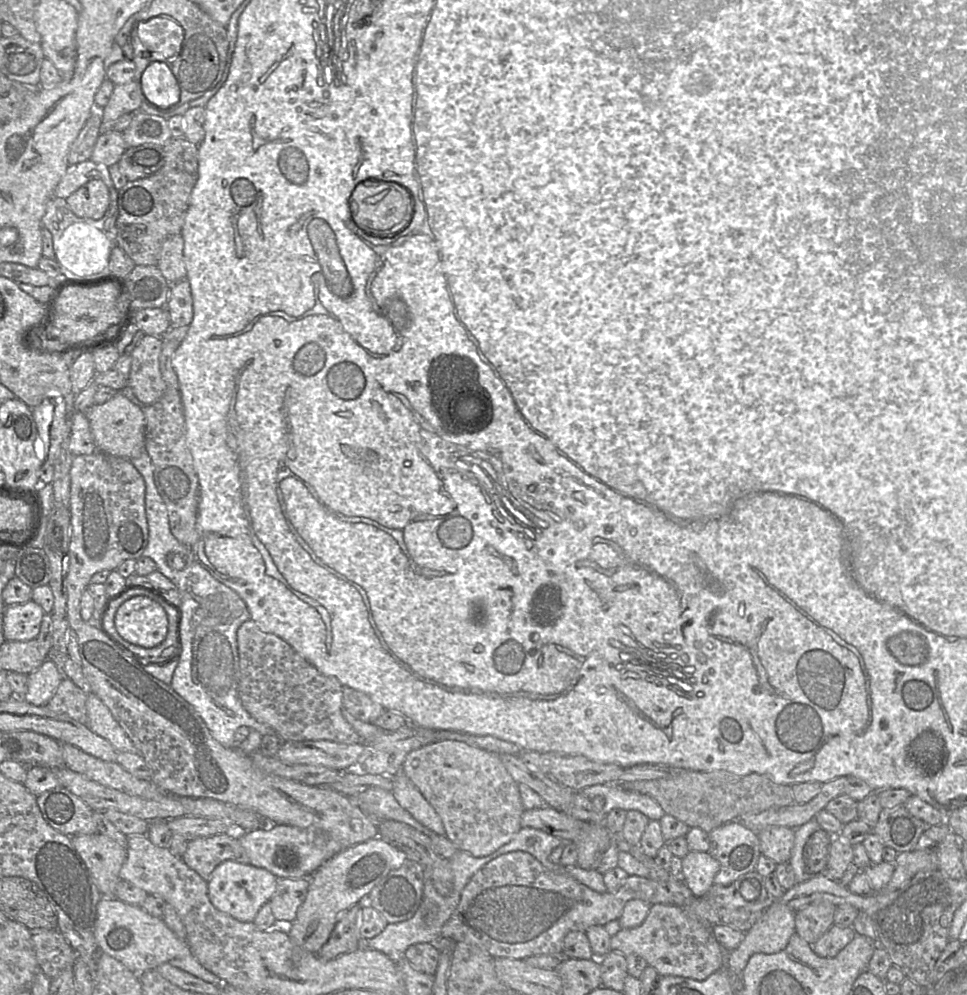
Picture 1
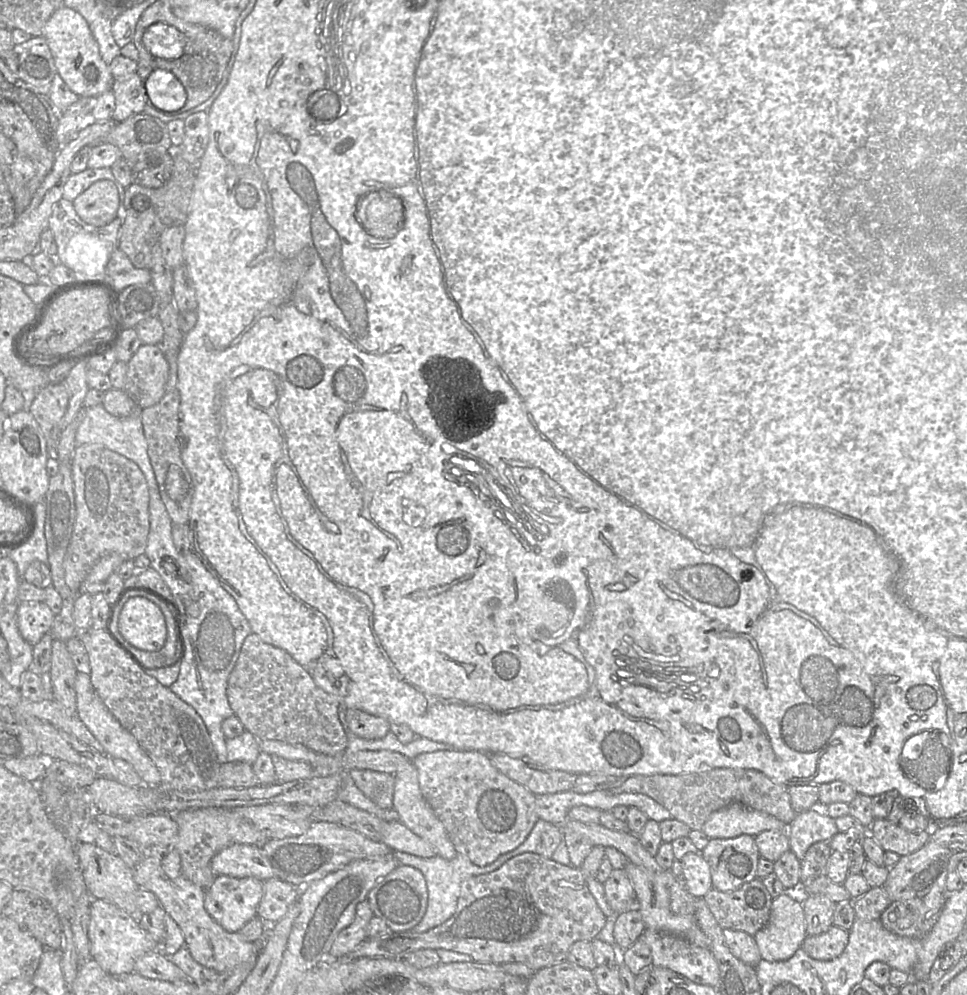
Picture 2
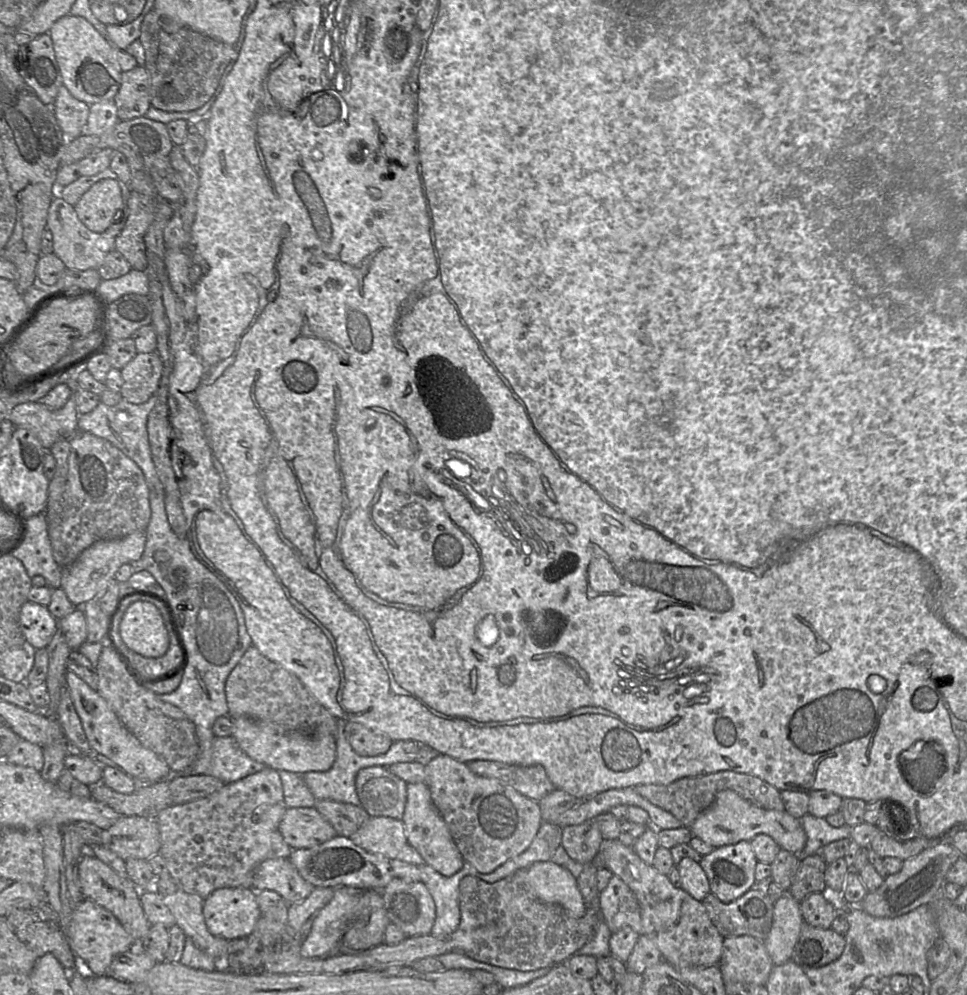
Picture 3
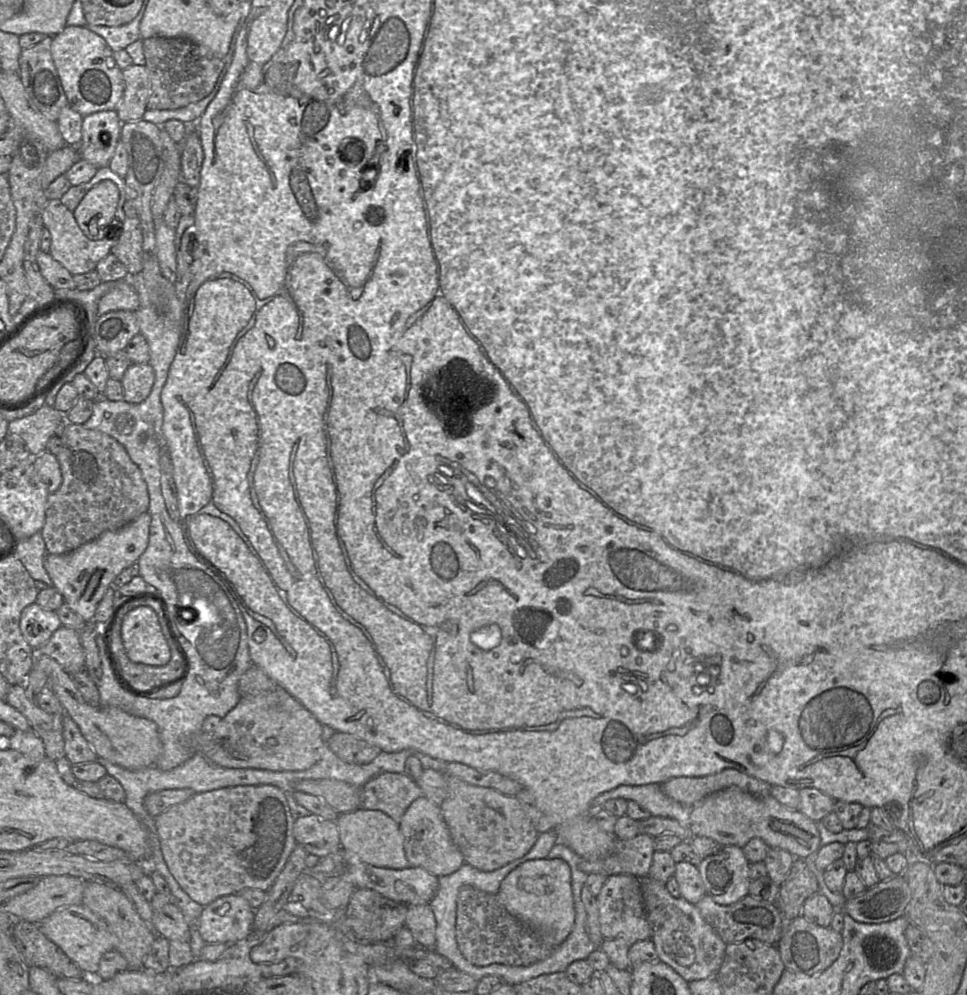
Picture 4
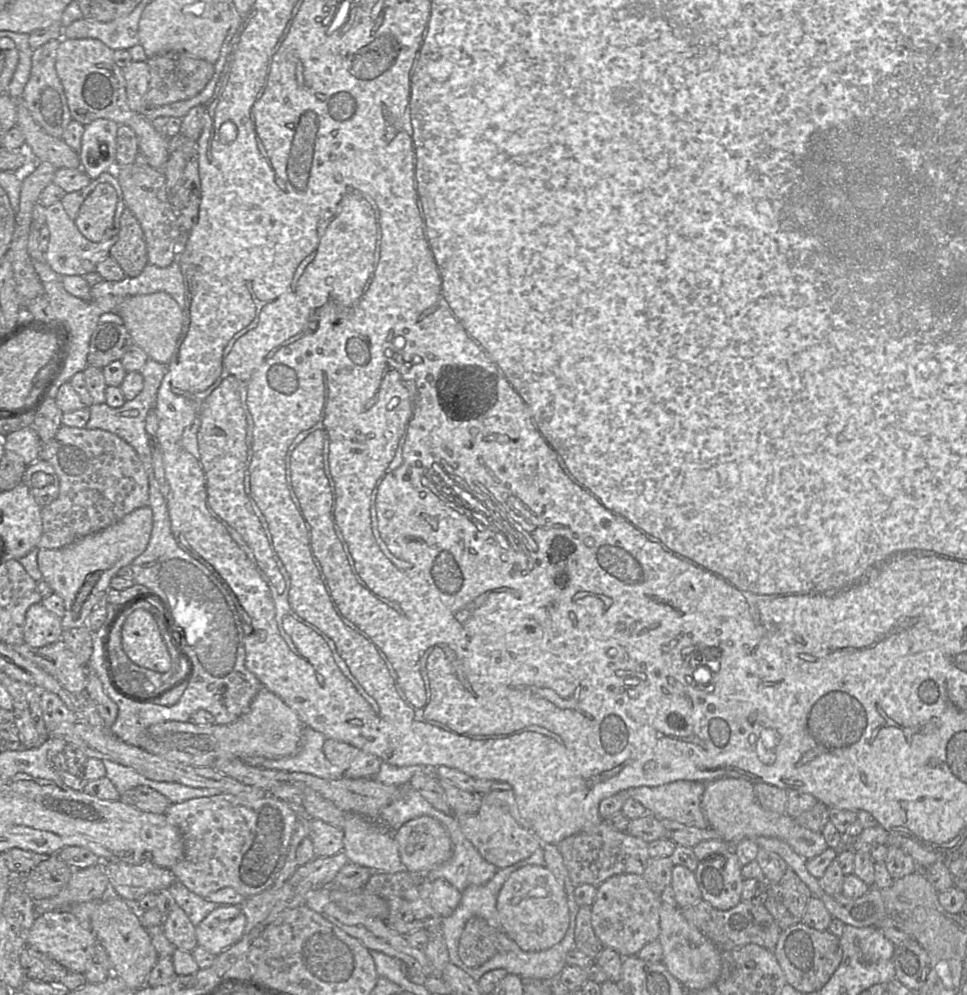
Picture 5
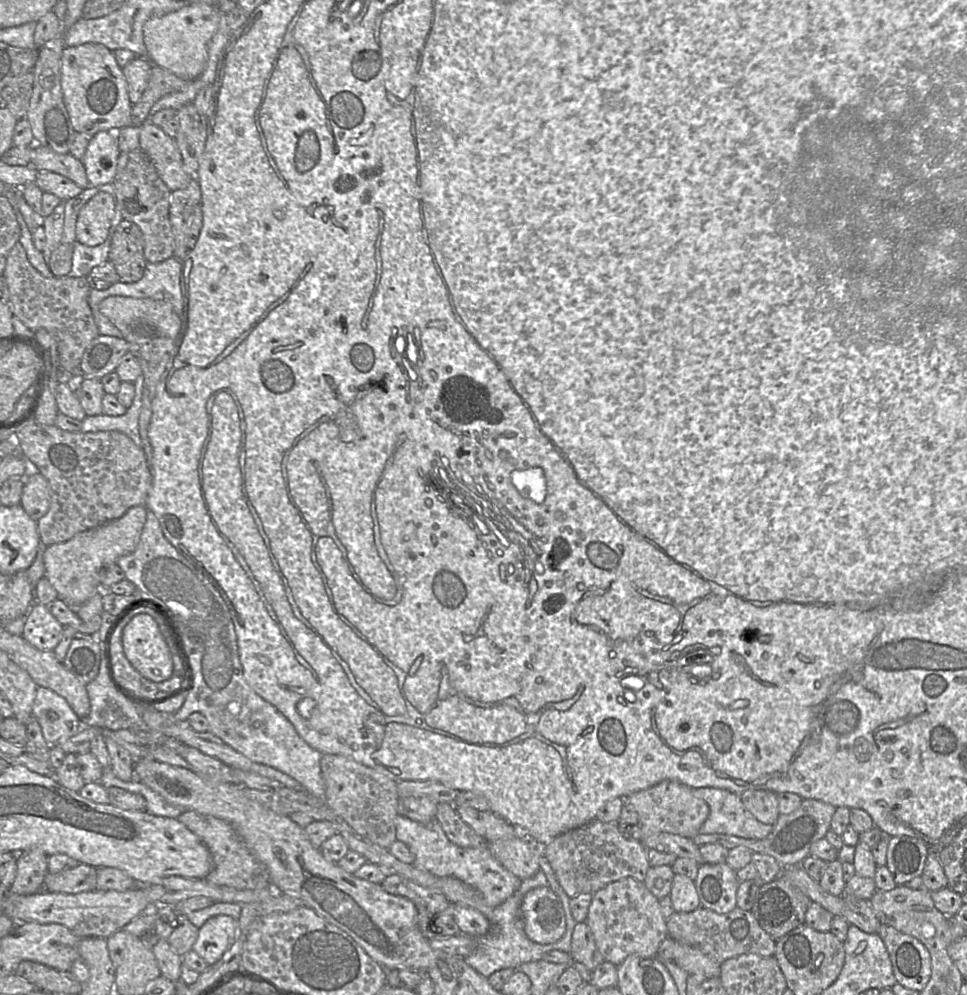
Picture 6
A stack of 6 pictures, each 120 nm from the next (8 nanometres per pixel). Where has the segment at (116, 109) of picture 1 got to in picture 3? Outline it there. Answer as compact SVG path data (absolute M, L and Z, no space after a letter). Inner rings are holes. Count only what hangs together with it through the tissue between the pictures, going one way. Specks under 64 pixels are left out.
M144 66L122 72L121 83L113 101L119 120L144 117L151 106L149 101L150 76Z

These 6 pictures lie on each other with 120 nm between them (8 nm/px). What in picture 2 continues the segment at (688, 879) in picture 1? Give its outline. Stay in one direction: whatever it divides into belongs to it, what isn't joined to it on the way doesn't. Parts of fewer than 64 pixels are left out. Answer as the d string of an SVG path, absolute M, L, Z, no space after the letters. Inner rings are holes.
M700 852L685 854L681 862L686 889L694 896L704 897L713 887L710 865Z

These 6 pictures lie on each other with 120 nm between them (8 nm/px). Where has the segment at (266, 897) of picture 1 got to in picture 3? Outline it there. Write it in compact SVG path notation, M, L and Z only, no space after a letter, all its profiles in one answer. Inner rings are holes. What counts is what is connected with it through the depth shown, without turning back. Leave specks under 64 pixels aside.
M245 887L216 889L204 899L203 915L214 936L228 941L248 937L261 916L256 891Z

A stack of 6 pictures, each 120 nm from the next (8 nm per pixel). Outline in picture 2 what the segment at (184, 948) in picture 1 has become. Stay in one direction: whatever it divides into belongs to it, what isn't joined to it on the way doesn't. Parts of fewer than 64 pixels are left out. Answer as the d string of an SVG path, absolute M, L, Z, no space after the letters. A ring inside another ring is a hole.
M92 899L88 926L90 957L110 975L126 976L135 970L136 961L144 954L159 949L151 935L139 924L137 917L129 915L113 903L103 899Z

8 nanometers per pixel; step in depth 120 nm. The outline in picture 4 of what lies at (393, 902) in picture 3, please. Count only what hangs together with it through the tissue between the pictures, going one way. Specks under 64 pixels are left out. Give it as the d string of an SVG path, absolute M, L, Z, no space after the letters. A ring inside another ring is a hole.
M429 904L408 905L404 927L411 931L417 946L434 949L436 921Z

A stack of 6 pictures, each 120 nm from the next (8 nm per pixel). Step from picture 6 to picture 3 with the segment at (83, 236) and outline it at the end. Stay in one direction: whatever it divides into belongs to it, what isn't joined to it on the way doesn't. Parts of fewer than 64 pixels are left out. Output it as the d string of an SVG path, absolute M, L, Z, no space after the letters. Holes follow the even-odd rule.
M102 179L93 184L74 206L79 220L92 232L103 233L114 223L119 223L123 214L122 193L113 179Z

